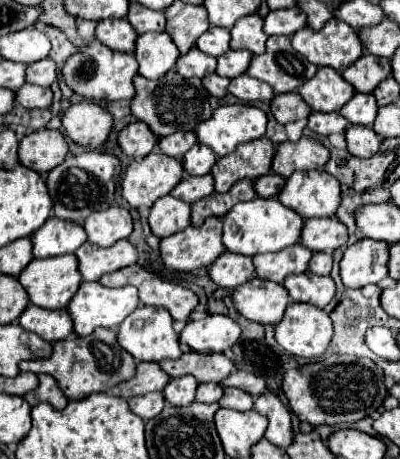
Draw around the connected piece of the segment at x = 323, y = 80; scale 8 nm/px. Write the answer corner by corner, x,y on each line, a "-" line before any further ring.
319,67
315,77
299,87
299,95
313,111
331,113
339,111
355,95
355,89
335,69

